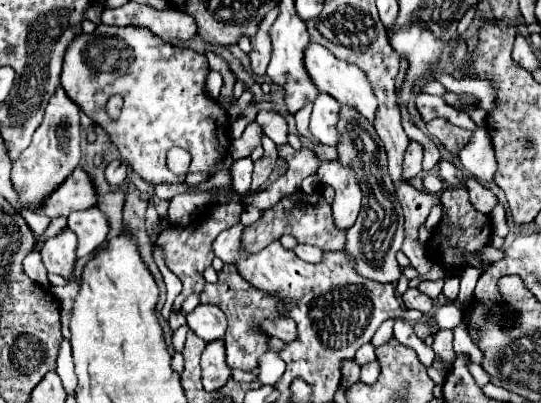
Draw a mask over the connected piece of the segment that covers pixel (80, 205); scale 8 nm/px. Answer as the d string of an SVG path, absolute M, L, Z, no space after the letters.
M77 167L73 171L73 177L69 177L69 181L65 181L65 185L61 185L61 189L57 189L57 193L53 193L53 197L49 197L49 201L45 201L41 209L30 210L47 217L67 217L71 211L95 207L97 201L99 197L91 177L81 167Z

